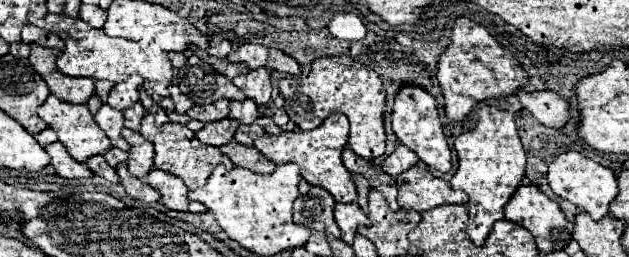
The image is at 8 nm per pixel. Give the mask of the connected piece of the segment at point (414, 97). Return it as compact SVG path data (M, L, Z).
M404 86L398 94L396 94L396 102L394 102L394 112L392 112L392 130L398 136L398 140L408 146L412 152L416 152L416 156L426 162L430 168L440 170L440 172L448 172L452 168L452 156L450 156L450 148L446 142L446 136L442 132L442 124L438 118L438 104L436 98L426 92L420 86Z

